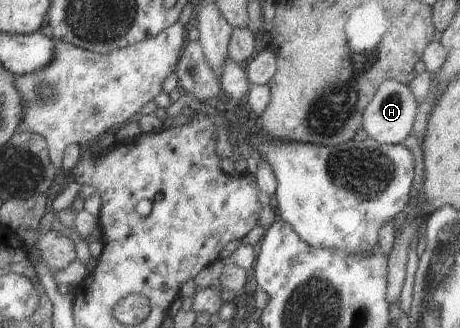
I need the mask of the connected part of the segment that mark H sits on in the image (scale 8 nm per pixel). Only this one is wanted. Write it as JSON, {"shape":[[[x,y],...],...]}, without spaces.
{"shape":[[[389,79],[377,87],[362,114],[362,129],[367,136],[380,143],[397,144],[411,132],[417,101],[408,85]]]}

